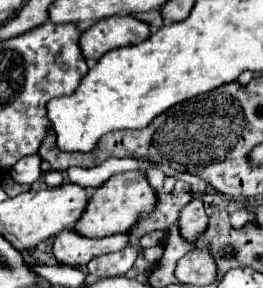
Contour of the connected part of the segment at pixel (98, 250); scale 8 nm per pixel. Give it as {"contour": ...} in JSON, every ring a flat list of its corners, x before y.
{"contour":[[64,229,62,233,58,233,58,237,54,237,52,253,60,263,82,269,88,265,90,259,104,255,104,253,118,251,120,247,126,247,126,245,128,245,126,235,90,239,90,237,82,237,78,233,74,233,72,229]]}

